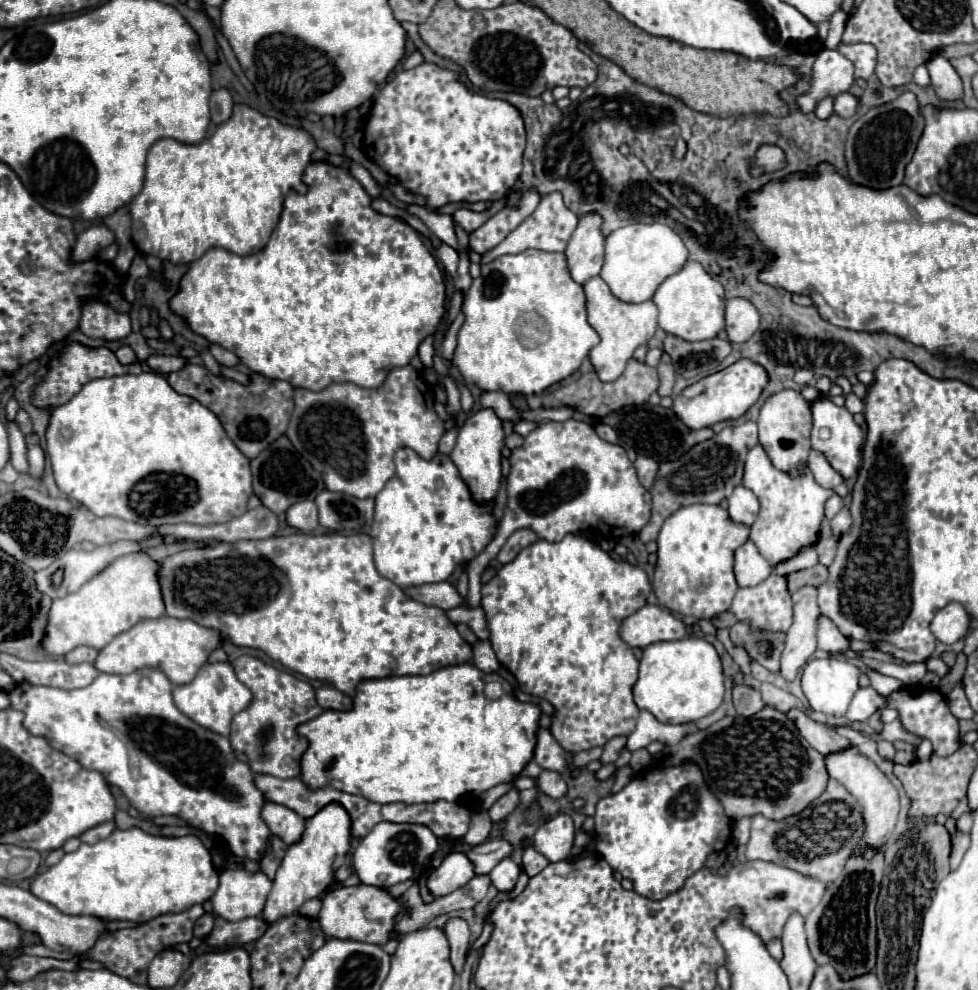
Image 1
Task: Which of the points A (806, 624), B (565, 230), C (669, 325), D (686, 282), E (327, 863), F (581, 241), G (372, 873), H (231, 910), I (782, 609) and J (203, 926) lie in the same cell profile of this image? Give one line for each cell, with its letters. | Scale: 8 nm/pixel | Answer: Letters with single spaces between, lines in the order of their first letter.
A
B
C D
E
F
G
H
I
J

